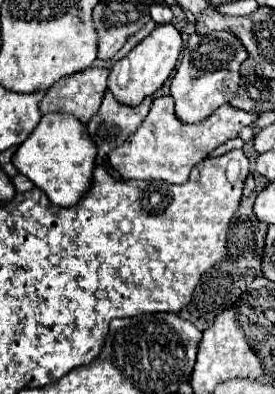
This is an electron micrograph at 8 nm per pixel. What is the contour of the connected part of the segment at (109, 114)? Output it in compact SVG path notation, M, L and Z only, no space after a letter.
M110 92L104 94L100 110L86 124L86 130L98 148L98 160L104 160L106 154L114 150L114 146L124 144L128 136L136 132L136 128L142 124L150 110L150 104L152 98L146 98L140 106L132 108L116 102L116 98Z

